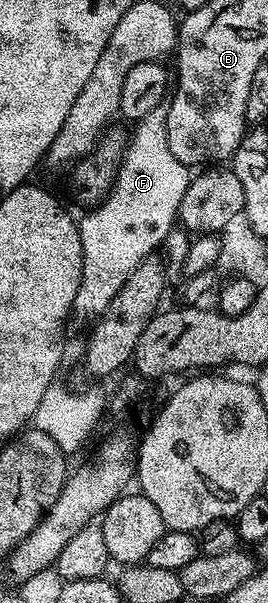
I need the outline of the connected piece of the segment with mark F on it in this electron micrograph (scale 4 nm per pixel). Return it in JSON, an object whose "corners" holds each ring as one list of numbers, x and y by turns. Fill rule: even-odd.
{"corners":[[168,101,159,108,136,119,133,139,127,142,117,167,113,186,104,202,90,209,85,219,80,219,83,268,79,280,79,292,75,292,72,317,101,317,107,304,115,300,119,288,139,268,144,258,150,257,157,245,164,243,173,234,181,213,181,201,191,181,190,167,184,166,171,153,167,144]]}

